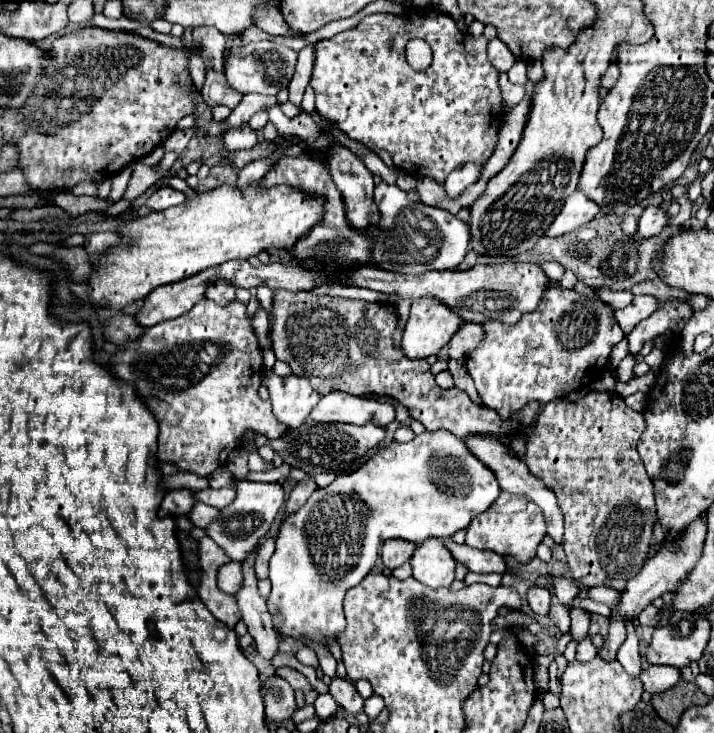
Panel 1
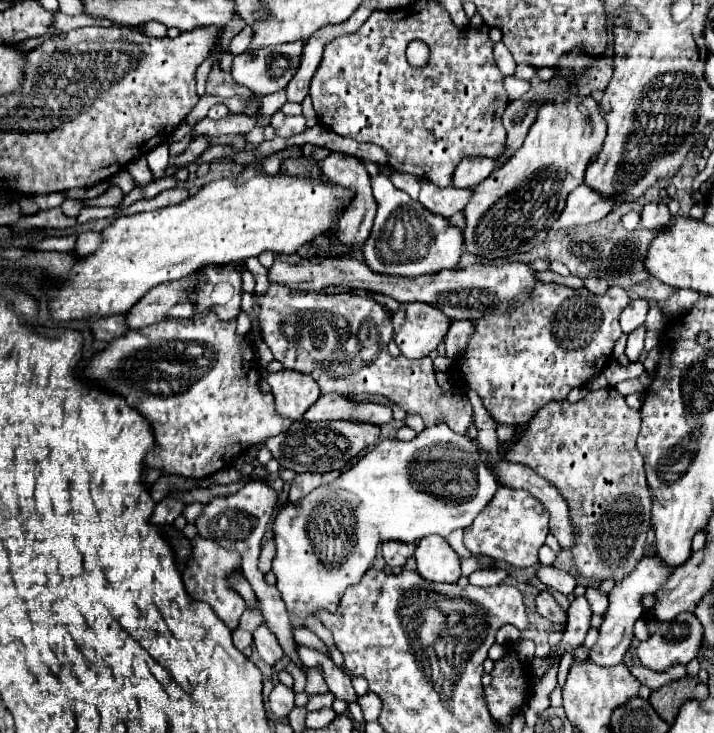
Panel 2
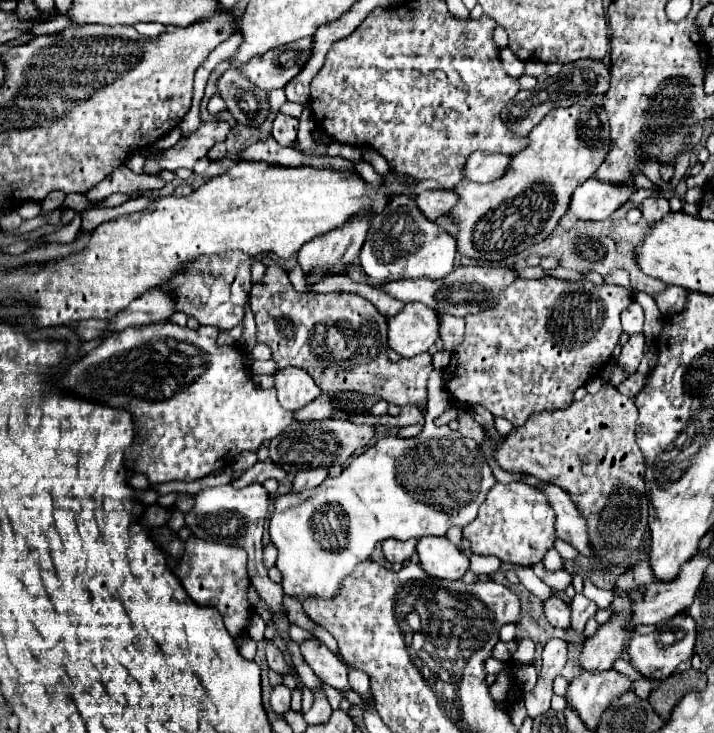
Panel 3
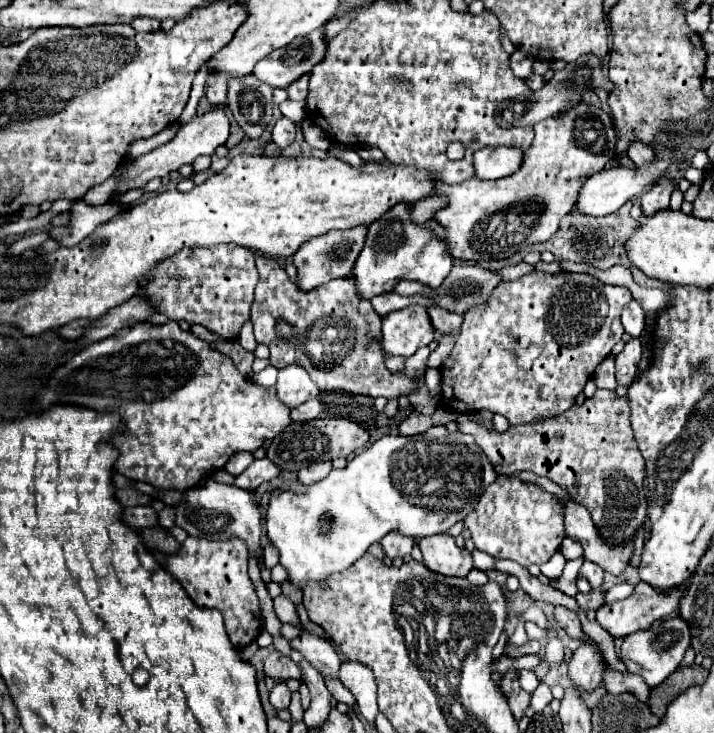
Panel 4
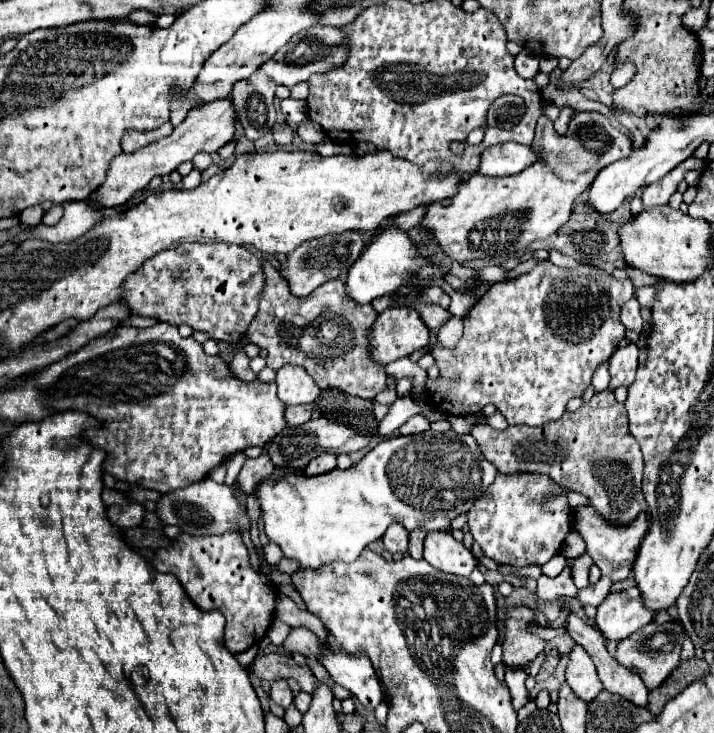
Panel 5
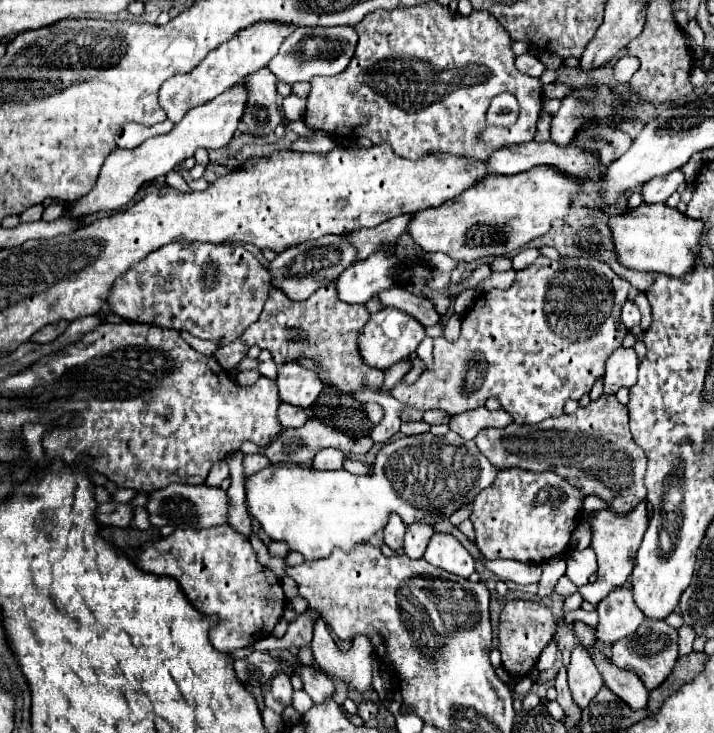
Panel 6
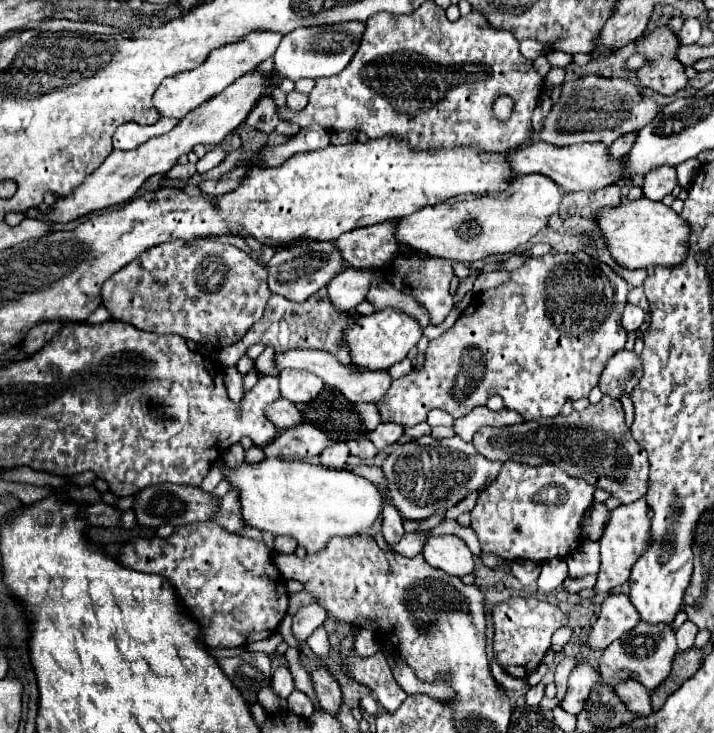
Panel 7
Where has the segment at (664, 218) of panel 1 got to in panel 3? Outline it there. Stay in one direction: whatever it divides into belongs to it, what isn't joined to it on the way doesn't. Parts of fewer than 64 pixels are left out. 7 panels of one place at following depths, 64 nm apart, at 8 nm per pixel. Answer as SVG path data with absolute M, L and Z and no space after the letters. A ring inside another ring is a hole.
M650 196L642 202L642 216L648 226L652 226L660 218L664 218L666 212L670 212L670 206L668 206L668 198L664 198L664 196Z

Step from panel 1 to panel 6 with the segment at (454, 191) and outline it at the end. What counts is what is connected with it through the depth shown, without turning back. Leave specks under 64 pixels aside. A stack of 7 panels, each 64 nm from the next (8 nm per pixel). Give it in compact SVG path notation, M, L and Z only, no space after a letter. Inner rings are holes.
M526 142L526 144L518 144L518 146L508 146L508 148L500 148L496 150L490 158L488 158L488 166L498 172L498 174L520 174L526 172L534 166L550 166L556 168L558 172L562 172L564 176L574 178L578 184L586 184L586 182L600 182L604 176L604 166L598 162L598 152L592 152L588 148L578 148L576 144L570 146L558 146L554 142Z

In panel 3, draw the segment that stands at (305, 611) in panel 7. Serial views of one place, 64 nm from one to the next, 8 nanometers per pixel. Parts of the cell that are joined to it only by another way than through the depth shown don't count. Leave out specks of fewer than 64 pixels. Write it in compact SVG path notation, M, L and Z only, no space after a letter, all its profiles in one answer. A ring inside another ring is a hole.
M304 640L300 644L300 652L306 660L306 664L316 672L318 678L322 678L324 684L334 686L336 690L348 690L348 678L346 678L346 664L326 648L320 640Z

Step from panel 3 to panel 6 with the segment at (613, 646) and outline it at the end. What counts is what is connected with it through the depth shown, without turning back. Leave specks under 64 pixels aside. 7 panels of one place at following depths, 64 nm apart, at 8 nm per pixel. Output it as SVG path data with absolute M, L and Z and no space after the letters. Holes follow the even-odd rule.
M576 646L568 664L568 686L578 708L586 708L594 694L604 686L600 672L590 666L594 666L594 662L588 658L588 652L582 646Z

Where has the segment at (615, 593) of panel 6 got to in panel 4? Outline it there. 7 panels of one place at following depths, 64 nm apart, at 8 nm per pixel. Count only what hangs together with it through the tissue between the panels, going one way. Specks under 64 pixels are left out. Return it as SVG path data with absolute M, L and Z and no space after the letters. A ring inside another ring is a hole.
M640 582L636 584L634 592L624 598L624 600L616 600L616 602L610 602L610 604L602 604L596 612L598 616L598 624L612 636L612 638L624 638L632 632L638 632L638 630L644 630L644 628L650 628L654 620L658 618L664 618L666 614L672 614L674 610L678 610L678 604L680 604L680 598L684 594L684 588L678 588L674 592L656 592L656 588L650 588L648 584Z

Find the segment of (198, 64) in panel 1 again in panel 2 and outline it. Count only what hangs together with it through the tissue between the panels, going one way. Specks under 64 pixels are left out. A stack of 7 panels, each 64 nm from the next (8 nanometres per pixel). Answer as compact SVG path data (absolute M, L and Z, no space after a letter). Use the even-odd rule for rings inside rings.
M206 58L206 60L198 66L198 70L196 70L196 90L198 90L200 96L202 96L202 92L206 90L206 78L208 78L208 72L212 70L212 66L214 66L214 58Z

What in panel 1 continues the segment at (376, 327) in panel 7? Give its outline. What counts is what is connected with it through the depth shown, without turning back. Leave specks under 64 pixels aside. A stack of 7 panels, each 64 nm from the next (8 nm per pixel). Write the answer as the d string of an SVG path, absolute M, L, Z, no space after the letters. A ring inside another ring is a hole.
M436 298L412 300L410 318L402 336L402 352L410 358L428 358L444 348L454 332L460 328L462 318L458 318L450 308L446 308Z

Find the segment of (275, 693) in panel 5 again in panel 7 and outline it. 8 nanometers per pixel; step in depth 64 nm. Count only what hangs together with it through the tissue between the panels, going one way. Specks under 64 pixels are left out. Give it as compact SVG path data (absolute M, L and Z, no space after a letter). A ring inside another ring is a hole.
M278 666L272 674L272 688L280 698L288 698L294 690L294 678L288 670L288 666Z

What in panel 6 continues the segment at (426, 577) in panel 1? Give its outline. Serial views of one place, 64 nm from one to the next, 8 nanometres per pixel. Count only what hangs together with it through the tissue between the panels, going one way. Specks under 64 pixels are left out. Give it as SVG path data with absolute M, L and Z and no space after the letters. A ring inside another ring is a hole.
M436 532L426 548L424 560L462 578L468 578L474 572L472 554L452 534Z

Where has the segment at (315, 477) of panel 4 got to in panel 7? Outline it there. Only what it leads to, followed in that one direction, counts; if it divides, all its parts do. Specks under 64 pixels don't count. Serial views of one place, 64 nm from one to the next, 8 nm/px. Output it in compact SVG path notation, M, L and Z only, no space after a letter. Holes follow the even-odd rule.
M342 442L342 444L332 444L332 448L326 448L320 454L320 460L322 460L322 466L326 468L344 468L348 456L350 456L350 450Z

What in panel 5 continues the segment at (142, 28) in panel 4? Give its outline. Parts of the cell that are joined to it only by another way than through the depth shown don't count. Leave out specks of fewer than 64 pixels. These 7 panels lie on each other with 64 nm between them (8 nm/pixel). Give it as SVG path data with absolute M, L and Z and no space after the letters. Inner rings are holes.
M134 10L134 12L130 12L128 20L134 22L134 24L154 24L154 16L150 12L146 12L146 10Z

